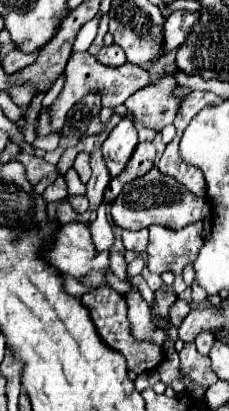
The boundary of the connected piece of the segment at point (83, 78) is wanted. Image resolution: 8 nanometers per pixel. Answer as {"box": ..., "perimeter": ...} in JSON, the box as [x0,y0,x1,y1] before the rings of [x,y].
{"box":[50,53,152,131],"perimeter":[[[72,53],[66,69],[64,69],[64,87],[60,91],[60,95],[54,99],[54,103],[50,105],[50,125],[52,125],[52,131],[60,131],[62,125],[64,125],[64,119],[66,119],[66,113],[70,111],[70,107],[74,103],[78,103],[84,95],[88,95],[94,87],[98,89],[98,93],[102,95],[102,105],[104,107],[116,107],[120,103],[124,103],[132,93],[136,93],[138,89],[144,89],[152,85],[150,81],[150,75],[148,71],[144,71],[142,67],[136,67],[136,65],[120,65],[120,67],[106,67],[102,63],[98,63],[94,59],[94,55],[90,53]]]}

